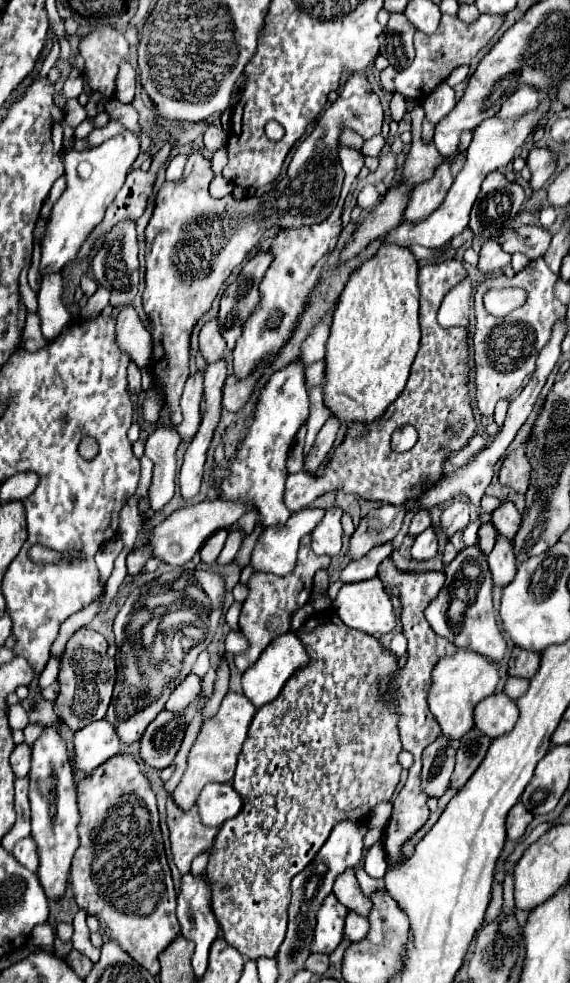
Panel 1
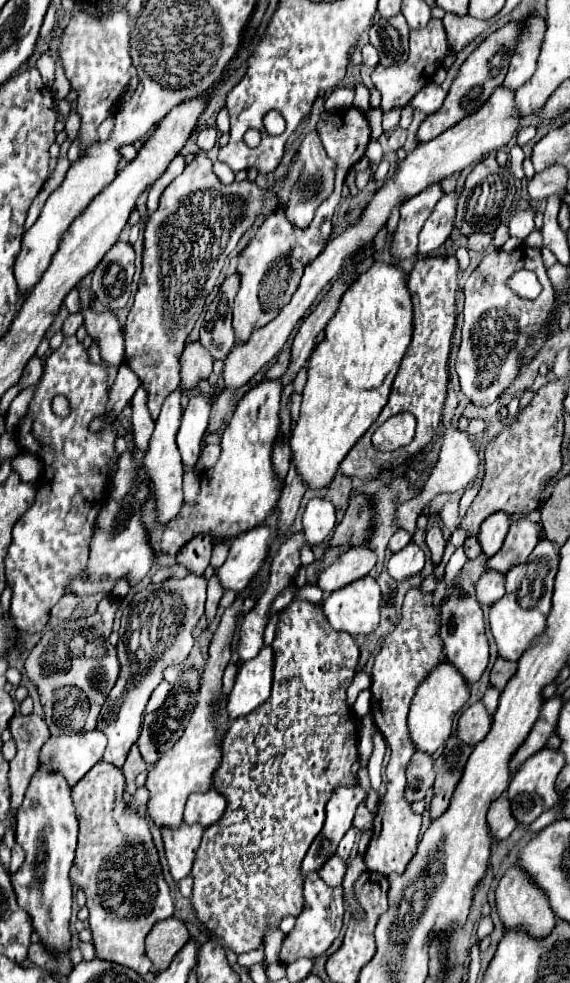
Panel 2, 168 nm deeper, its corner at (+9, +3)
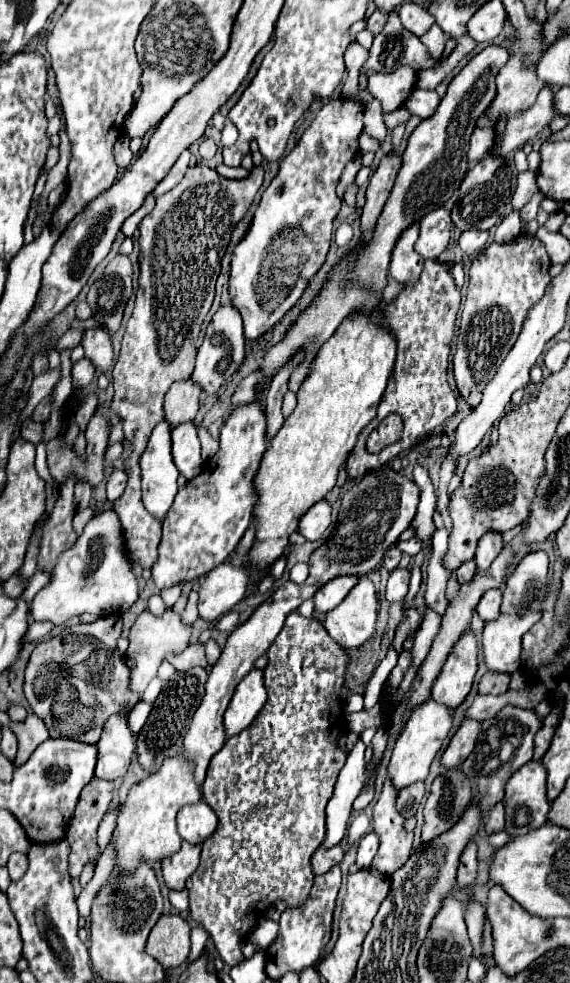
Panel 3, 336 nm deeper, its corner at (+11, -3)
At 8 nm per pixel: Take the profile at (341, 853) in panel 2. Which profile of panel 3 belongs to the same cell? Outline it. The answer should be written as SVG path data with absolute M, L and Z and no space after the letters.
M333 846L333 848L329 848L329 850L319 848L319 850L311 856L313 874L329 872L333 866L339 866L339 864L341 864L343 856L345 856L345 850L343 850L341 846Z

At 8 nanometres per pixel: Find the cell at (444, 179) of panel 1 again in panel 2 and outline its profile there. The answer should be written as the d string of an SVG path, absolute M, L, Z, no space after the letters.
M431 184L421 194L405 200L401 206L401 218L391 234L391 256L405 260L417 256L417 234L423 228L425 220L429 218L433 206L443 196L439 184Z

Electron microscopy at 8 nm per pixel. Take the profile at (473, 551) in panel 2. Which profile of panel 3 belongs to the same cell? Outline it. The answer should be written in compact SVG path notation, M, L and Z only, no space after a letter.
M469 560L469 562L463 562L457 570L455 570L455 574L457 574L457 580L463 584L463 582L469 582L471 578L473 578L473 574L475 574L475 560Z

